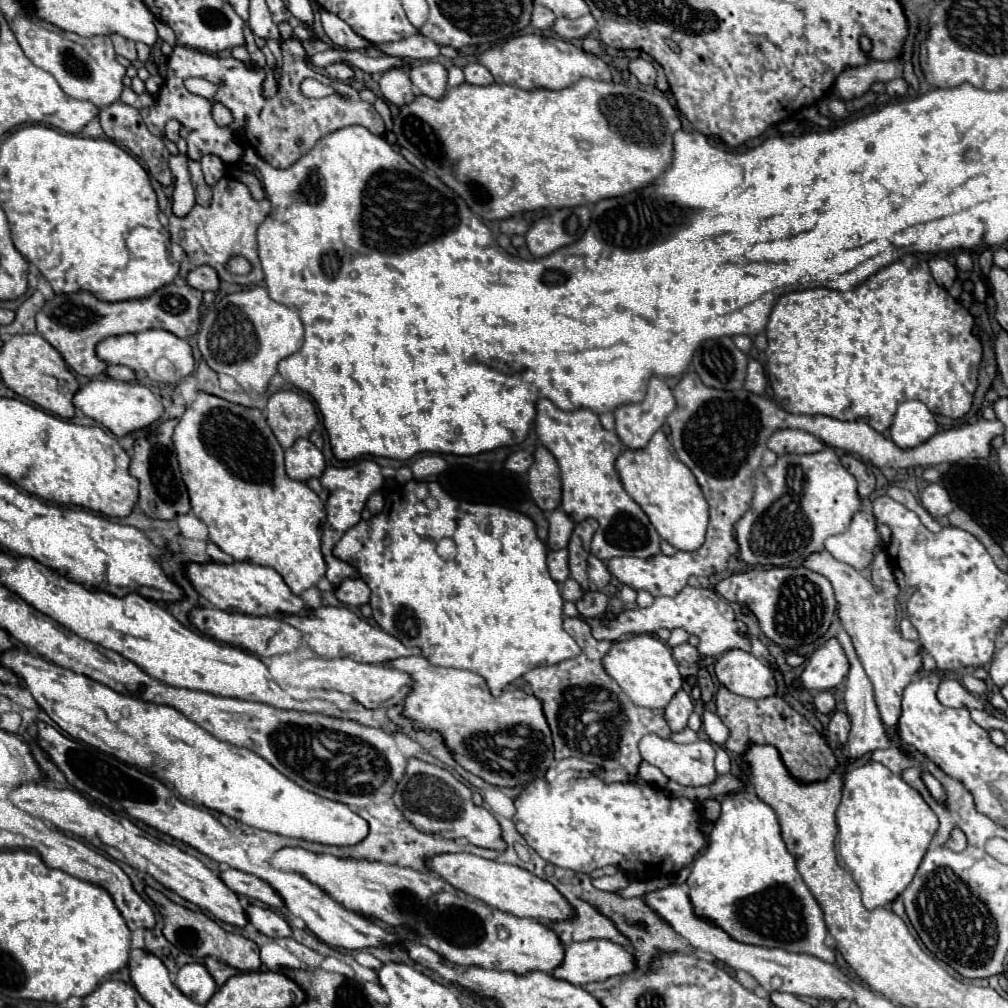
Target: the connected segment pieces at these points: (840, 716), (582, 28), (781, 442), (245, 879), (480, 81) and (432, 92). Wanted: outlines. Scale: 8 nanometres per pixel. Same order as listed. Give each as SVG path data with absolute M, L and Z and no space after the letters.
M833 711L829 727L827 727L827 739L833 741L833 743L839 743L839 745L845 745L849 729L851 729L851 723L849 723L847 713Z
M583 15L579 19L557 19L551 27L551 31L555 35L559 35L561 39L575 39L575 37L587 37L591 29L595 29L597 21L593 19L593 15Z
M779 429L771 435L767 447L777 455L785 453L815 453L825 447L817 437L799 429Z
M229 867L229 869L221 871L221 881L231 891L235 891L237 895L259 899L259 901L263 901L269 907L281 907L283 905L281 897L273 891L273 887L269 883L261 881L255 875L249 875L249 873L243 873L243 871L237 871L237 869Z
M469 63L465 69L465 81L471 85L491 85L493 75L479 63Z
M435 61L411 67L409 77L423 95L429 95L433 99L441 99L447 91L447 69Z

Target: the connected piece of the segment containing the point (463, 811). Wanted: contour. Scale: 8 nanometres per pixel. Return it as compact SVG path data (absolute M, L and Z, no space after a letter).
M409 759L407 771L399 781L393 803L405 815L405 819L415 825L419 831L429 835L441 835L445 839L467 837L473 845L487 849L505 849L505 841L501 839L499 823L485 807L475 807L471 799L471 789L457 781L447 769L425 763L421 759Z

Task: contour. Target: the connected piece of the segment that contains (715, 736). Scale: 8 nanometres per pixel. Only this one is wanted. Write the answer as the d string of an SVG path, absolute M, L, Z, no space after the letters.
M707 709L703 711L701 719L703 719L703 727L705 727L709 739L711 739L713 743L725 745L725 741L727 741L727 737L729 737L729 729L721 723L721 719L719 719L713 711L707 711Z

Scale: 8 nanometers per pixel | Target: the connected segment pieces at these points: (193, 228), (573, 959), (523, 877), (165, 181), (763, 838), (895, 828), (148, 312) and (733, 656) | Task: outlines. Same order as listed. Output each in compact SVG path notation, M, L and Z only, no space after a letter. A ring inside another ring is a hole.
M223 177L219 183L213 185L213 201L209 207L195 205L185 219L179 219L175 215L169 217L169 235L171 235L173 243L183 247L183 251L187 253L187 257L193 265L215 267L219 277L227 283L255 285L263 279L263 271L261 271L259 257L257 257L255 231L261 225L261 221L267 217L269 209L271 209L271 203L267 199L255 201L243 183L239 183L231 177ZM231 255L245 257L253 265L253 271L249 275L227 273L225 263Z
M589 939L587 943L571 943L565 947L563 965L559 965L553 971L553 977L565 979L573 985L587 985L593 981L607 981L609 977L625 975L635 969L637 969L637 957L625 947L619 947L617 943L611 943L609 939Z
M445 853L431 857L427 861L431 871L435 871L439 877L443 877L447 883L451 883L455 889L463 891L465 895L471 895L499 911L517 915L517 917L531 917L545 923L555 923L555 919L567 919L571 915L571 903L545 879L539 879L537 875L531 875L531 871L489 861L471 853Z
M115 101L113 105L109 105L109 107L105 107L105 109L99 111L99 121L101 121L101 127L103 127L105 135L107 135L113 143L121 145L123 149L127 149L129 153L133 153L135 157L139 157L139 159L147 165L149 173L151 173L163 187L169 187L169 185L173 183L173 175L171 175L171 169L169 169L169 155L171 155L171 153L167 151L167 147L163 145L163 141L161 141L159 137L155 137L155 135L151 135L151 133L147 131L147 127L145 127L145 123L143 123L143 119L141 119L141 113L139 113L135 107L129 107L129 105L125 105L125 103L121 103L121 101Z
M739 791L727 795L721 801L721 815L713 825L709 845L695 859L691 875L687 877L687 885L695 915L711 919L721 929L725 929L735 941L761 947L779 947L793 953L807 953L815 955L817 959L823 959L825 963L835 965L835 955L825 945L827 925L823 919L823 911L809 887L805 885L803 877L799 875L793 855L785 849L775 811L755 793Z
M877 761L855 767L845 775L843 797L835 815L839 827L839 859L859 885L867 909L891 903L911 883L939 827L937 815L923 801L919 791Z
M163 285L149 297L127 299L127 301L101 301L89 291L63 293L49 299L43 309L37 313L37 333L47 339L65 359L65 363L75 369L75 373L83 377L97 377L107 371L107 363L97 357L95 347L115 335L139 333L145 329L165 329L181 339L189 339L199 329L199 307L201 307L201 291L189 285Z
M741 649L723 653L715 663L715 675L731 693L749 699L771 697L777 691L775 677L771 669Z

